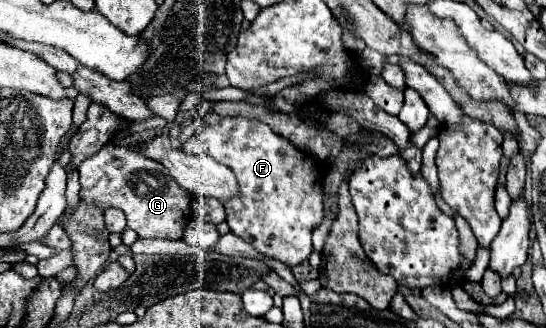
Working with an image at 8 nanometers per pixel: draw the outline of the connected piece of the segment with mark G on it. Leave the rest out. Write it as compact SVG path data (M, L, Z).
M104 146L98 154L86 158L80 166L80 198L86 200L96 200L98 206L110 208L120 208L126 214L128 220L128 228L132 228L138 238L164 238L164 240L180 240L184 234L184 224L192 220L192 200L194 196L188 194L186 190L182 190L174 178L170 178L170 174L166 174L166 168L150 158L146 158L144 154L136 152L132 146Z

